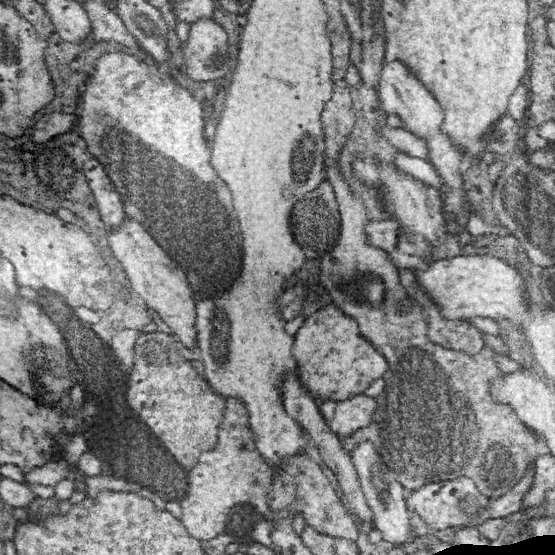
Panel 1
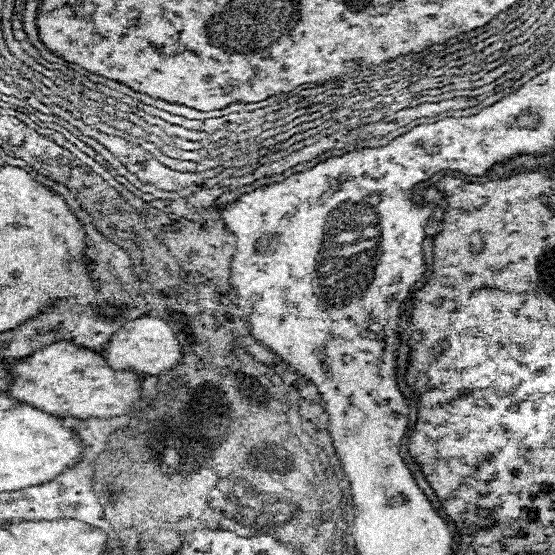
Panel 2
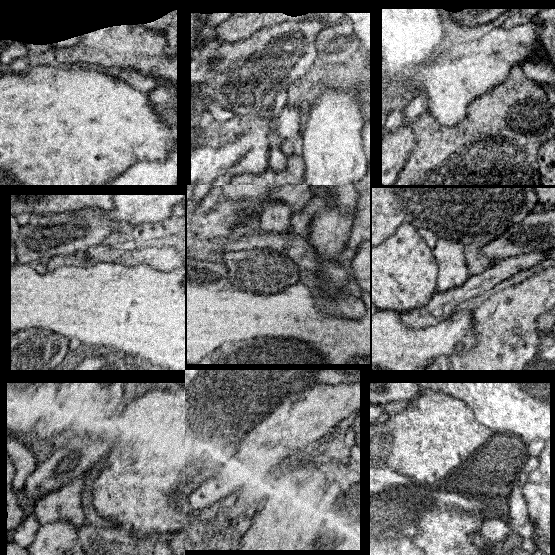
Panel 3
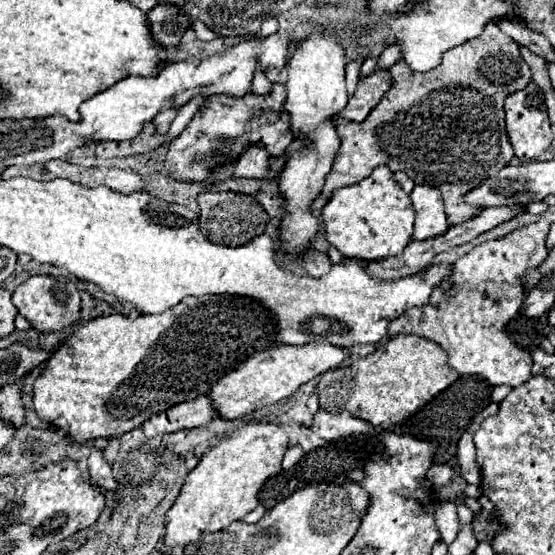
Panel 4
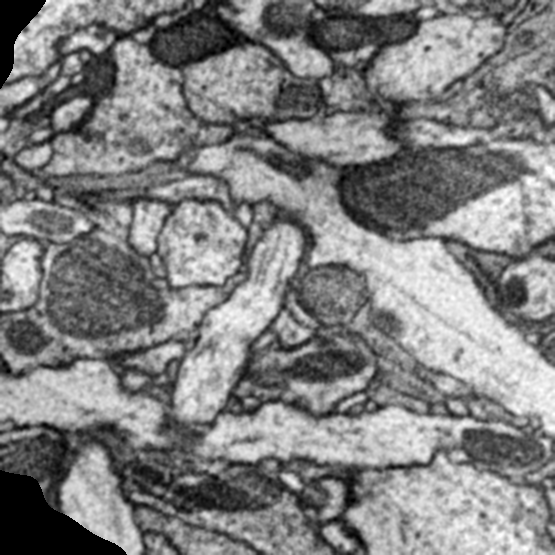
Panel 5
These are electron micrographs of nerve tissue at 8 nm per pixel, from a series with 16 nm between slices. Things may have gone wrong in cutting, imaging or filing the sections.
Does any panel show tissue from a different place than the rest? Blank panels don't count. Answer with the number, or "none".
2

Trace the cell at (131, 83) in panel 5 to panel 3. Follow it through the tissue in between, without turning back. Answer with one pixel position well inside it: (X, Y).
(506, 336)

